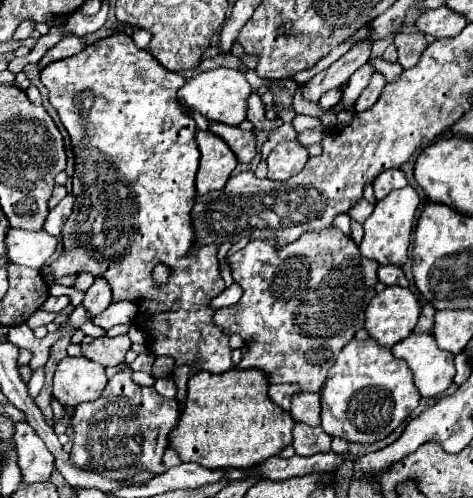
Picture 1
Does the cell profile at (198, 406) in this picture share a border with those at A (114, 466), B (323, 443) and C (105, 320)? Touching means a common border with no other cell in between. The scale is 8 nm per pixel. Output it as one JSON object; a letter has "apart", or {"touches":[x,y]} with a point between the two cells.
{"A":{"touches":[175,427]},"B":{"touches":[292,433]},"C":"apart"}

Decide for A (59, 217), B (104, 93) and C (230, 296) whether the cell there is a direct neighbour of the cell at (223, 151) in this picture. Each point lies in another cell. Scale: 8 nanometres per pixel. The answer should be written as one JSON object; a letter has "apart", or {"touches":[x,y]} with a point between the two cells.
{"A":"apart","B":{"touches":[198,162]},"C":"apart"}

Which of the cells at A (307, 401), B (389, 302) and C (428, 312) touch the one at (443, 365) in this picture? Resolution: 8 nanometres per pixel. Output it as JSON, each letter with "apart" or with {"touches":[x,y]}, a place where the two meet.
{"A":"apart","B":{"touches":[401,339]},"C":{"touches":[422,332]}}

